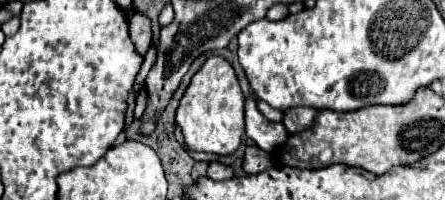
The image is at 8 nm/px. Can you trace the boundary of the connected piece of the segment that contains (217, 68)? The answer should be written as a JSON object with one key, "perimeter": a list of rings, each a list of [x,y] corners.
{"perimeter":[[[217,55],[209,57],[193,75],[177,107],[177,125],[181,127],[187,149],[215,155],[231,155],[233,151],[237,151],[245,135],[243,101],[245,97],[231,63]]]}

